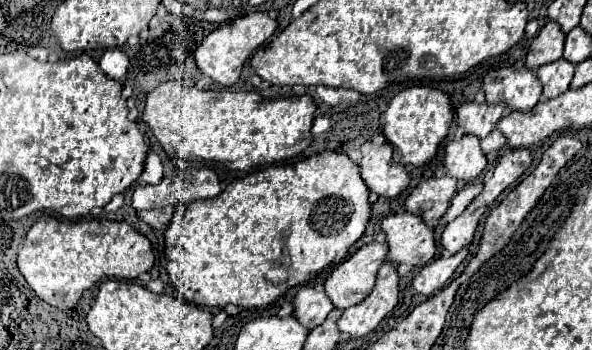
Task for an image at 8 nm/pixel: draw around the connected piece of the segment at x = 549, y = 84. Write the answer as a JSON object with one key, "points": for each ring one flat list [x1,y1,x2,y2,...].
{"points":[[558,59,554,63,542,65,538,69,538,81,542,83,542,95,550,99,550,97,558,97,560,93,564,93,570,87,574,69,576,67,568,63,566,59]]}

